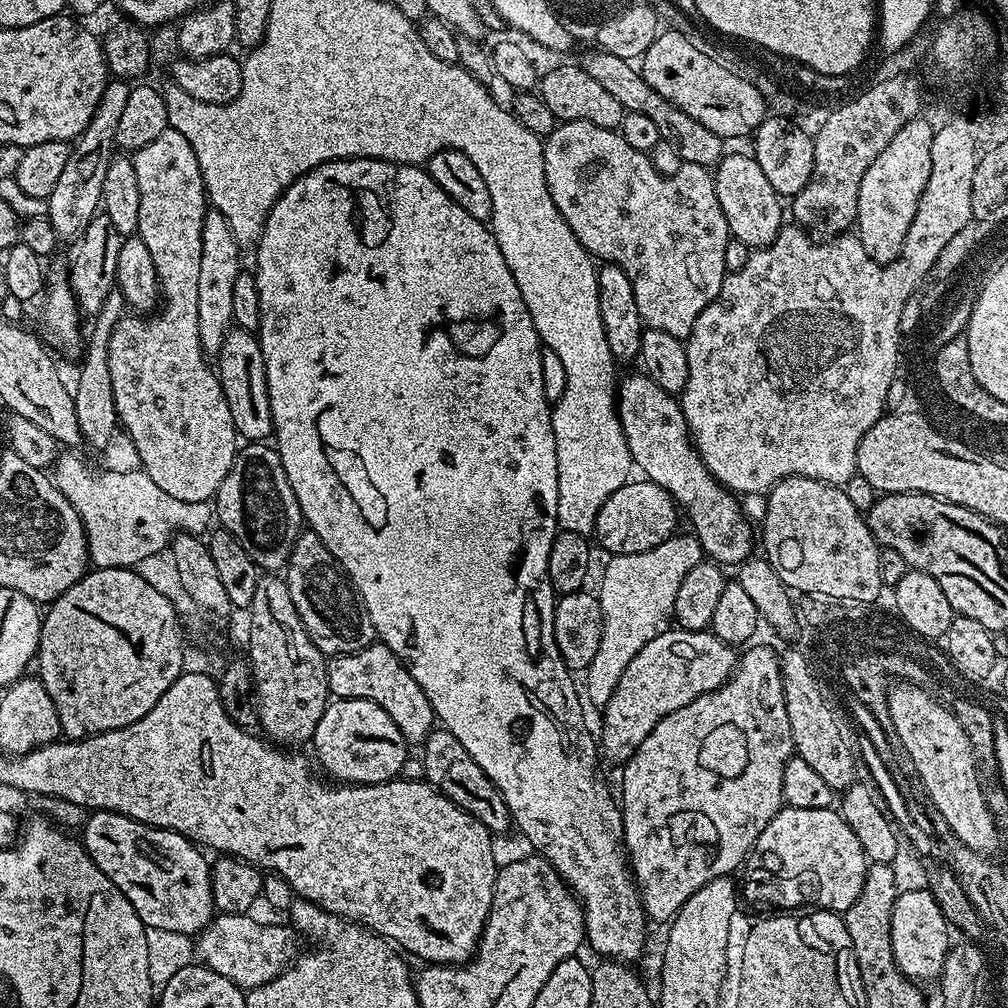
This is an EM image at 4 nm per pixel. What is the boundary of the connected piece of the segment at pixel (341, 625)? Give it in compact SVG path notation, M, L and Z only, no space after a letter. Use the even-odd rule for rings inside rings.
M311 530L301 531L288 556L286 581L302 626L307 630L314 646L326 657L335 658L346 656L349 652L360 652L377 639L363 600L356 595L351 580L334 558L334 554L326 550L318 534Z

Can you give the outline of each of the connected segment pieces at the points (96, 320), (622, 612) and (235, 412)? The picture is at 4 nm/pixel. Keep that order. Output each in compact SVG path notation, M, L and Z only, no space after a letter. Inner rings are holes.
M119 288L110 290L102 302L102 309L91 321L92 330L90 336L86 338L82 350L82 362L80 372L72 390L75 402L75 414L78 419L78 426L81 439L87 442L96 450L103 450L108 440L115 437L115 428L118 428L118 417L114 406L114 388L111 385L110 364L109 364L109 344L110 334L118 326L120 317L129 311L127 302L122 298Z
M670 539L654 546L654 550L642 550L642 554L622 554L609 559L598 591L604 611L604 644L598 646L596 660L586 669L587 675L615 677L653 636L669 631L675 610L675 594L694 563L694 557L676 543L675 539Z
M233 326L222 342L222 350L214 364L220 385L230 406L237 433L248 442L264 442L273 435L270 414L270 394L266 386L266 362L257 333ZM245 436L245 437L244 437Z

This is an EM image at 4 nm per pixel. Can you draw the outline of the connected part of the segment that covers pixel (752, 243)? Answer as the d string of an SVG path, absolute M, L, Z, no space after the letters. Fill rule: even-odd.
M730 152L724 154L716 164L714 179L718 206L722 206L722 214L726 214L726 226L731 239L742 242L750 250L768 248L775 242L786 220L785 209L784 212L780 209L782 198L774 190L774 186L770 186L770 181L762 171L762 166L758 166L755 155Z

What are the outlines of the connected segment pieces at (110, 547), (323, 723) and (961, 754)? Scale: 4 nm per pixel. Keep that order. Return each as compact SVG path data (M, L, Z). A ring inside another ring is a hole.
M64 450L57 455L52 467L53 484L74 506L83 522L89 559L95 567L140 566L136 564L158 555L163 548L165 551L177 532L190 532L193 536L203 537L213 527L214 508L209 501L182 502L182 498L166 494L166 490L157 486L142 470L102 470L98 475L93 474L74 452Z
M336 698L327 705L322 718L316 724L311 746L316 747L315 759L332 775L336 782L349 784L384 784L397 779L408 760L410 745L402 730L394 726L394 718L369 700Z
M912 684L909 688L896 689L889 698L892 699L893 720L899 729L898 738L902 746L906 746L906 754L910 754L910 762L914 762L914 770L922 778L922 782L928 791L931 807L942 818L946 818L946 826L957 838L970 850L981 854L992 854L996 847L1002 844L1000 832L996 828L994 818L986 806L986 798L982 798L982 786L976 773L976 759L970 750L971 735L961 726L958 718L952 713L951 707L939 704L921 685Z

